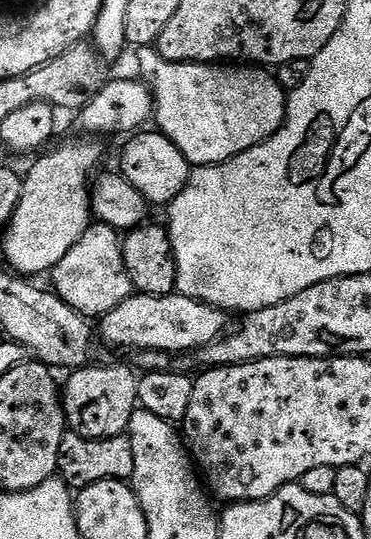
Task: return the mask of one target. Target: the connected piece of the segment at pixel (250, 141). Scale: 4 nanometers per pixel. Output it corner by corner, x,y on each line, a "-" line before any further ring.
153,46
137,48
136,55
138,55
138,67
147,75
145,78
148,80
148,86
154,93
154,119
156,120
157,130
168,136
176,145
176,149
180,149
180,153
184,153
184,157
194,167
226,163
233,155
239,155
264,141
268,141
284,125
288,93
278,84
277,78
265,67
257,65
215,65
213,63
169,63
158,56
158,52

